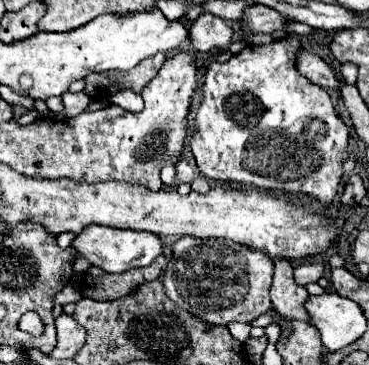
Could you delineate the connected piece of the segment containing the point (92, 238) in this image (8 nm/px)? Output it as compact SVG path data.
M88 225L74 239L71 246L78 249L78 253L82 257L86 257L92 265L96 265L108 273L122 273L122 271L136 269L136 267L146 267L162 253L162 241L154 233L132 231L132 229L122 231L122 229L102 225Z

